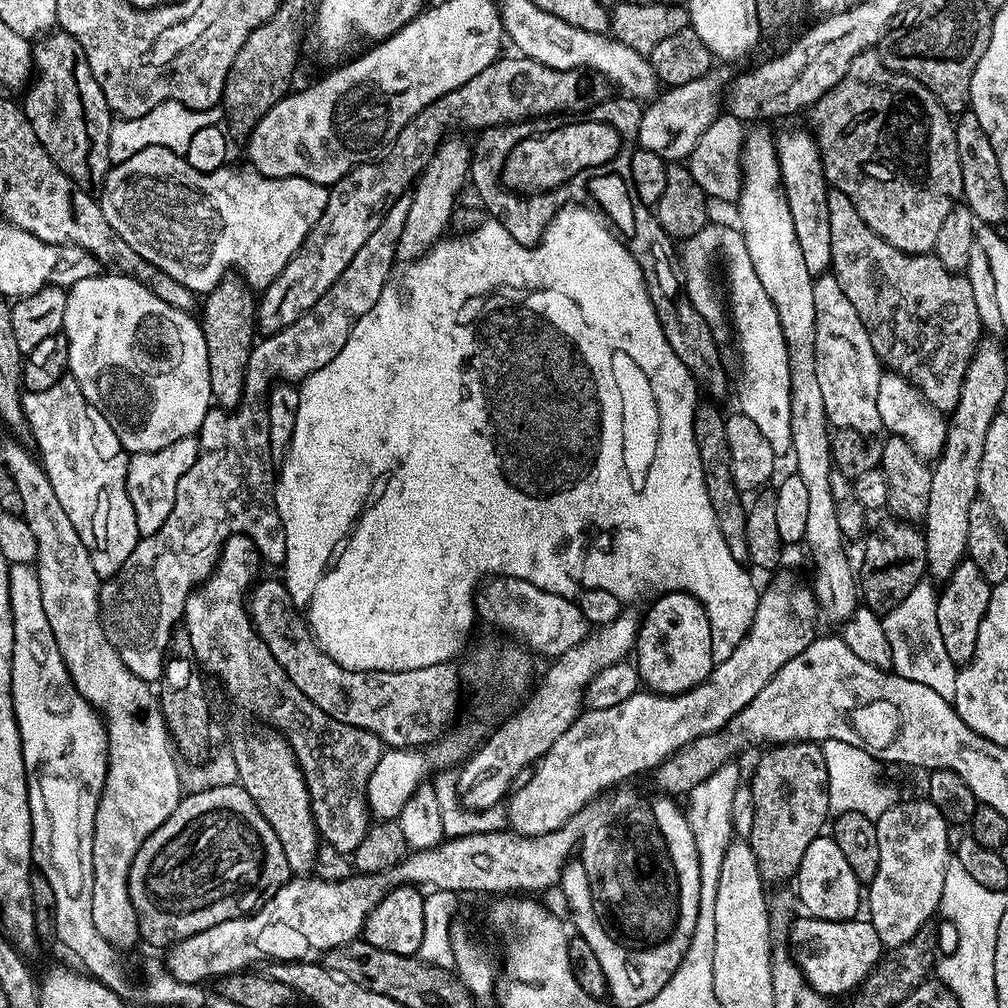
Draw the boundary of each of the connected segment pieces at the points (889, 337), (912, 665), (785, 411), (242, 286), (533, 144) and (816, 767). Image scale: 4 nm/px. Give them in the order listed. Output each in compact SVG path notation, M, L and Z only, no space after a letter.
M835 190L828 193L830 210L830 254L832 255L831 275L838 278L842 294L850 298L858 318L870 334L870 346L885 369L905 376L924 396L925 400L943 414L956 409L958 394L962 392L962 382L982 339L982 329L978 318L978 305L974 302L974 290L970 290L967 276L946 270L934 254L913 254L903 252L890 242L886 242L854 210L854 202L846 194Z
M928 582L918 583L898 606L882 616L886 642L890 642L891 671L902 678L910 678L910 682L922 682L922 686L930 686L930 690L952 701L958 666L952 661L950 654L946 654L942 633L938 631L936 613L938 594L931 587L933 588L933 585Z
M712 222L698 234L683 241L682 248L682 280L692 305L701 310L707 309L707 304L712 300L712 280L708 277L712 255L719 248L724 255L724 264L728 267L728 300L732 303L732 328L736 331L740 364L744 367L738 408L746 414L746 418L750 418L750 422L754 422L754 426L758 426L758 430L762 430L766 442L770 442L770 450L774 450L778 458L784 458L784 455L792 452L788 347L784 345L778 310L774 310L770 294L766 294L762 282L758 282L758 274L754 274L754 262L750 262L750 250L746 250L744 236L739 227L723 228Z
M239 274L223 276L218 286L214 286L214 290L203 297L204 313L199 313L198 323L206 338L212 399L217 408L231 410L240 405L246 382L246 366L258 336L257 303L257 293L249 288Z
M591 118L592 120L580 120L577 124L564 124L561 128L552 128L549 132L544 132L541 136L528 136L519 141L509 154L508 161L505 162L503 183L509 189L513 189L520 194L529 194L528 192L536 192L535 194L544 194L549 190L556 190L559 184L567 182L571 176L579 174L583 168L592 168L590 170L600 170L608 164L616 156L616 151L620 148L622 137L620 133L614 131L609 124L605 124L599 118Z
M819 743L781 744L765 752L768 753L756 764L756 773L750 776L756 788L764 784L764 788L760 788L760 800L754 800L750 843L760 863L760 877L772 885L795 877L806 846L825 831L831 810L828 768Z

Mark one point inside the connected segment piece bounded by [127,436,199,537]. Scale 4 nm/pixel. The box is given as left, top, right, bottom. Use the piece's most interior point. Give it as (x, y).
(152, 477)

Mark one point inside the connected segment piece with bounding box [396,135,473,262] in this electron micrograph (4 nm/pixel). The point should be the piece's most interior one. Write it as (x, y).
(434, 194)

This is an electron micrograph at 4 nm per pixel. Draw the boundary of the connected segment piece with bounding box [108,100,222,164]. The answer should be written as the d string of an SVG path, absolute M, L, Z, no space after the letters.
M165 100L163 104L154 106L154 110L133 120L113 119L110 130L109 161L112 164L121 164L126 162L126 158L134 158L134 154L138 154L150 146L162 146L170 149L171 152L187 153L190 138L194 138L194 134L198 134L198 130L211 124L219 125L221 120L222 112L219 107L197 110L188 108L185 104L179 104L177 100Z

